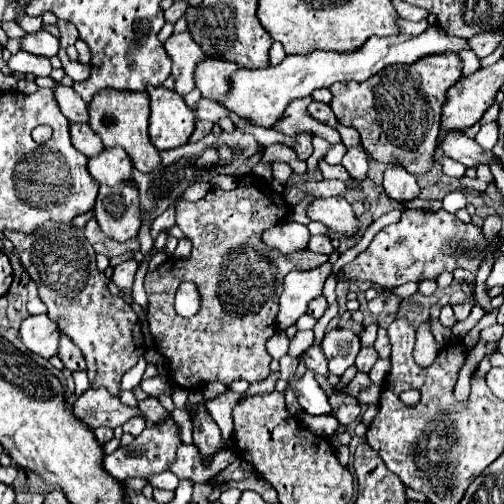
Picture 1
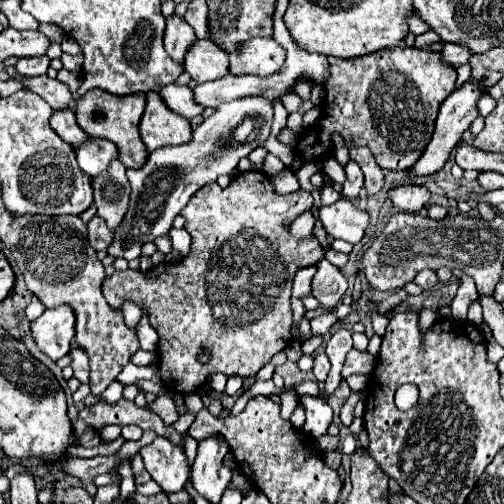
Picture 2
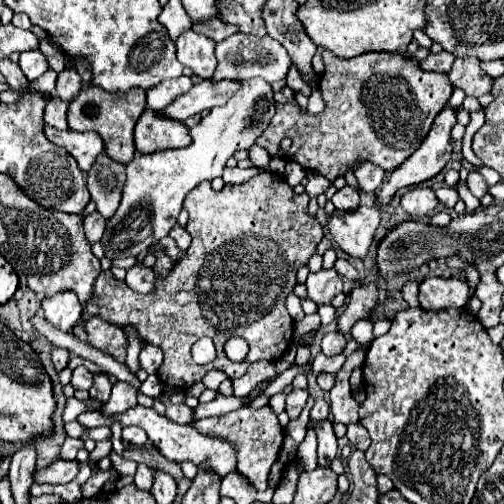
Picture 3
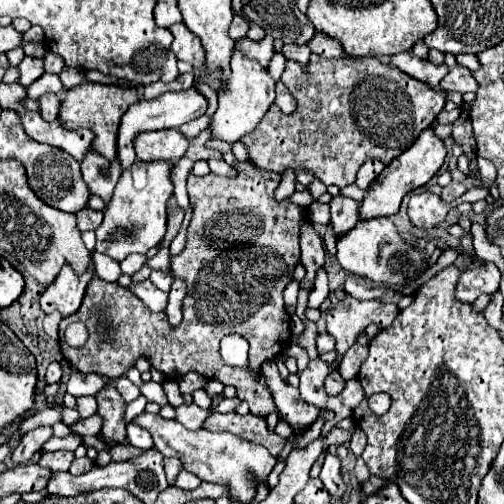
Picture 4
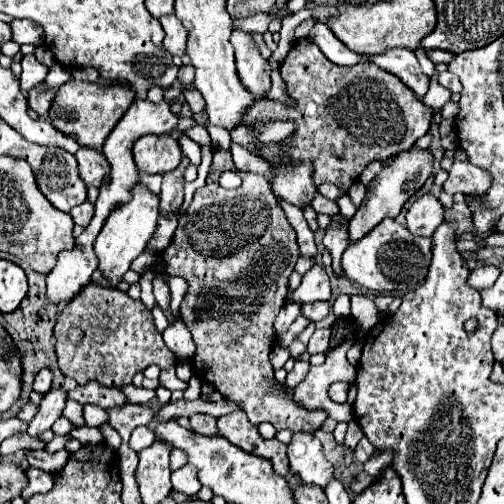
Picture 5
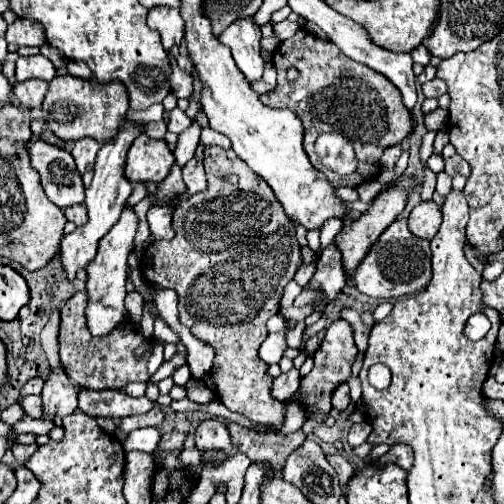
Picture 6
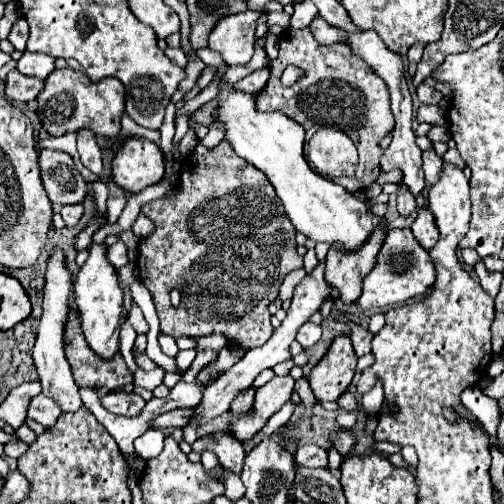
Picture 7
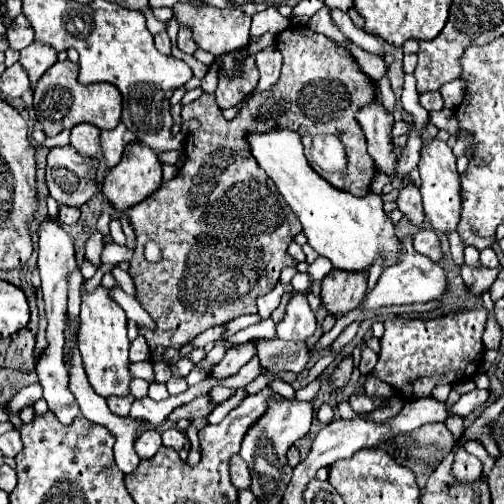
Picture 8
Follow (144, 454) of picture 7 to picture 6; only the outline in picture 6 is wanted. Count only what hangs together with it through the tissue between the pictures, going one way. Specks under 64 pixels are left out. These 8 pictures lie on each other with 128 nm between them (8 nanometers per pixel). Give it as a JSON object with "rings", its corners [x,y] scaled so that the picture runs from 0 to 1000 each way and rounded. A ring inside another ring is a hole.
{"rings":[[[278,849],[278,853],[266,853],[242,885],[246,885],[250,897],[278,893],[278,897],[290,897],[290,901],[306,901],[310,889],[313,889],[317,865],[321,861],[313,857],[313,849]]]}

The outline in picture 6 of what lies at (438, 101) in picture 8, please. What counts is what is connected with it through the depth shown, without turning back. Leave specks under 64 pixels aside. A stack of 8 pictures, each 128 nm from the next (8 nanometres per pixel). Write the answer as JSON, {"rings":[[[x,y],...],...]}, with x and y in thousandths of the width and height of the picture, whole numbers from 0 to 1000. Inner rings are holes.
{"rings":[[[861,155],[861,159],[845,163],[845,167],[837,167],[837,187],[841,187],[841,194],[869,194],[869,190],[885,187],[885,167],[881,167],[881,159]]]}

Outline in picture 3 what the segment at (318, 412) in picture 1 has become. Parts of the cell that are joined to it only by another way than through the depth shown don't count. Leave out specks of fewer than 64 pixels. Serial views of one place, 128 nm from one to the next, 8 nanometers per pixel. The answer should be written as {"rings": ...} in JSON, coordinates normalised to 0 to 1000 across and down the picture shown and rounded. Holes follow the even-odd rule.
{"rings":[[[643,837],[623,845],[627,865],[631,865],[631,925],[655,929],[655,917],[667,909],[671,889],[667,889],[667,865],[659,853],[659,837]]]}

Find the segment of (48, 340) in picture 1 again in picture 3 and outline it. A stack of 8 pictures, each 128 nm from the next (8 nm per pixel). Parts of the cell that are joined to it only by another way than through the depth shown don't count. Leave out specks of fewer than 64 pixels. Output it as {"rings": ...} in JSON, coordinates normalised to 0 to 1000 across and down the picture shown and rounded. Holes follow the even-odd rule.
{"rings":[[[119,579],[115,587],[99,587],[83,595],[87,631],[103,639],[111,651],[127,659],[143,659],[147,643],[159,635],[163,603],[155,599],[147,579]],[[107,690],[103,694],[103,718],[107,718],[107,734],[119,738],[123,730],[135,726],[135,714],[139,714],[139,702],[135,694],[123,694],[123,690]]]}

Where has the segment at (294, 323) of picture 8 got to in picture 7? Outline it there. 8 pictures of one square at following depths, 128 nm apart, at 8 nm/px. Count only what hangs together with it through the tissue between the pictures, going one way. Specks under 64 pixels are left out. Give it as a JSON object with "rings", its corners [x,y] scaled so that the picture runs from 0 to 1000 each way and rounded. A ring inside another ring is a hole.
{"rings":[[[607,639],[595,647],[591,663],[587,663],[587,675],[599,683],[599,690],[615,690],[623,687],[639,667],[639,651],[635,643],[623,643],[623,639]]]}

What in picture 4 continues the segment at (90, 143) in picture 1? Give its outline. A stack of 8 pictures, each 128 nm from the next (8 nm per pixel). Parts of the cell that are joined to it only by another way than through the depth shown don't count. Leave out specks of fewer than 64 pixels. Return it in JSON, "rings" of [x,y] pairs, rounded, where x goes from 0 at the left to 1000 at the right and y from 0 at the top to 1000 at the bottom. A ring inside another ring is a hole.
{"rings":[[[87,187],[75,194],[79,206],[79,230],[91,242],[111,242],[115,234],[115,214],[119,214],[119,194],[111,187]]]}

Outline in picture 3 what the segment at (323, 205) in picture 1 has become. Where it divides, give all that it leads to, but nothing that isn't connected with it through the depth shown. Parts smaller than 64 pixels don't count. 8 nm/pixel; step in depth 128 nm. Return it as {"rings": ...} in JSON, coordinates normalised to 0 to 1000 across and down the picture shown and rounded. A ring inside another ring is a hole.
{"rings":[[[714,409],[706,421],[667,421],[651,433],[651,452],[663,480],[694,512],[718,516],[730,504],[730,488],[754,444],[754,421],[746,409]]]}

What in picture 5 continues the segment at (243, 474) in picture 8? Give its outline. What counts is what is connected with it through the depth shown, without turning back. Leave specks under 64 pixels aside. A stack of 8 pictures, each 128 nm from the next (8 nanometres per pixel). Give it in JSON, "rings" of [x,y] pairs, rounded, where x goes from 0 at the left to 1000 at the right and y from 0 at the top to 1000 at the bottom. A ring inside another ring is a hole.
{"rings":[[[385,821],[377,829],[377,841],[381,841],[385,857],[393,857],[401,865],[429,865],[433,861],[433,853],[429,853],[429,829],[421,829],[421,825]]]}

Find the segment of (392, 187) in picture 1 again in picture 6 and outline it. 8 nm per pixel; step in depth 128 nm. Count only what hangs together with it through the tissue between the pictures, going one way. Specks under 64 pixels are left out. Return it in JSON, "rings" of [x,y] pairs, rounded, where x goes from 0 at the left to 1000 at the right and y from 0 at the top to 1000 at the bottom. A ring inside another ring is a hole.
{"rings":[[[849,397],[849,401],[833,401],[810,433],[810,452],[821,460],[821,468],[841,472],[841,476],[857,476],[873,452],[873,437],[877,437],[877,421],[873,413]]]}

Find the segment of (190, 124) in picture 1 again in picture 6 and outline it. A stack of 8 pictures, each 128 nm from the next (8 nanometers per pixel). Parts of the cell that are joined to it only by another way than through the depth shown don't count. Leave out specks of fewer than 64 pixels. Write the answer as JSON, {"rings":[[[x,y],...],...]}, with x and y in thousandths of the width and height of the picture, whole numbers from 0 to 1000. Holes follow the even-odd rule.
{"rings":[[[278,266],[254,298],[246,349],[258,361],[321,361],[341,325],[345,306],[325,278],[306,278],[290,266]]]}

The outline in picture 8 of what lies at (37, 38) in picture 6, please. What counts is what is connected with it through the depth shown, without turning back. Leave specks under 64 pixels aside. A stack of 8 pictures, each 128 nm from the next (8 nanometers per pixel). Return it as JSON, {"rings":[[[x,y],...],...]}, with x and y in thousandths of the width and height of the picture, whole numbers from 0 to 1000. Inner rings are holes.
{"rings":[[[36,28],[24,40],[20,56],[12,60],[12,79],[16,79],[16,87],[20,87],[24,99],[44,99],[56,87],[63,87],[63,79],[67,79],[67,56],[63,56],[63,48],[56,48],[56,36],[48,28]]]}

